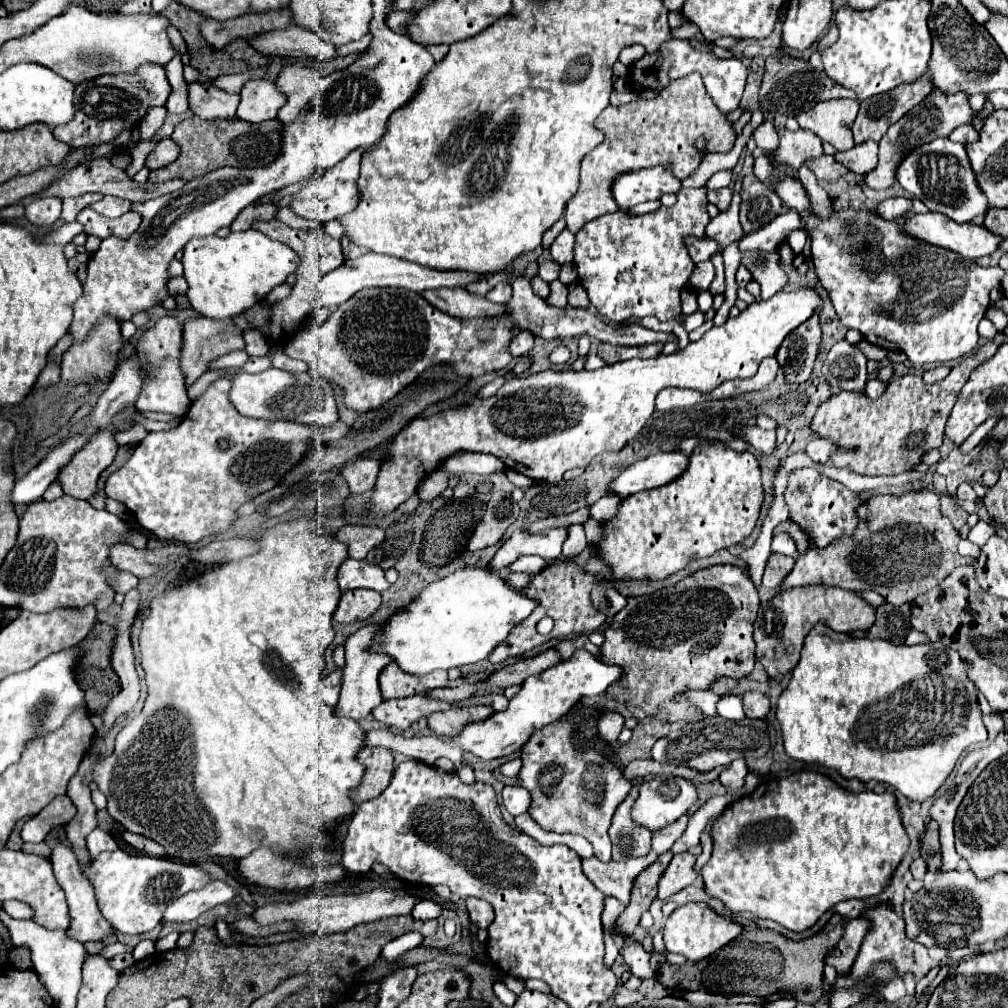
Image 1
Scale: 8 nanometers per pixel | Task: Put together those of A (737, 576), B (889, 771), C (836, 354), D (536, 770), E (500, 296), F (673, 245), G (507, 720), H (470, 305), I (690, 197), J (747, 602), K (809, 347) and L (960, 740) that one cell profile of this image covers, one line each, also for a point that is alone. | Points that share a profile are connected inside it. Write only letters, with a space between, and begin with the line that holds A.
A J
B L
C
D
E
F I
G
H
K

